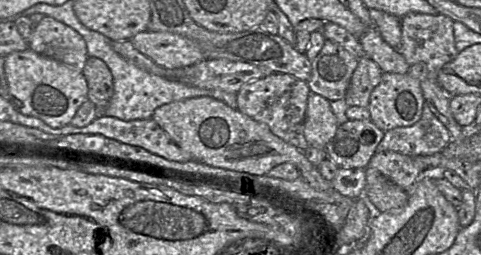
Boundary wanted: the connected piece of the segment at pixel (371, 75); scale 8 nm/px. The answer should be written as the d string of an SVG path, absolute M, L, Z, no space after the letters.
M367 56L358 59L357 66L351 76L344 100L347 106L367 107L370 93L379 83L382 71Z

